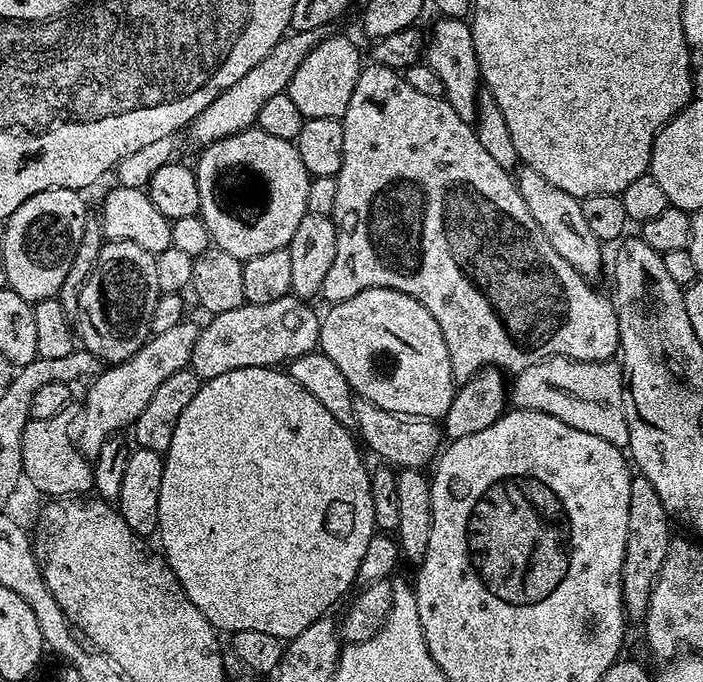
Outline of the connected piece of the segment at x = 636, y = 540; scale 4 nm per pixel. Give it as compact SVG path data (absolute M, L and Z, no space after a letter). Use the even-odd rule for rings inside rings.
M633 475L630 482L630 518L626 525L626 554L622 558L622 602L624 615L629 621L643 621L648 612L652 587L662 570L662 562L666 562L668 543L674 539L668 523L670 517L662 506L662 498L658 498L658 490L650 486L645 476Z

